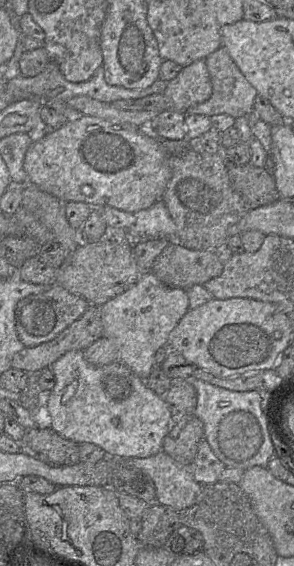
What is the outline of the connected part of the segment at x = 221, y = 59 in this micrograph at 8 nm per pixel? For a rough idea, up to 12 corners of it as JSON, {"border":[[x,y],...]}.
{"border":[[226,48],[206,57],[212,94],[187,114],[253,111],[257,91]]}

